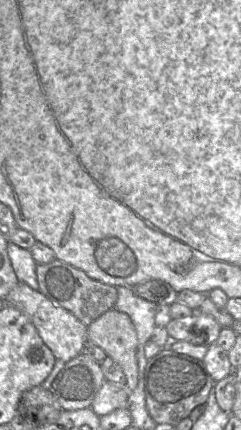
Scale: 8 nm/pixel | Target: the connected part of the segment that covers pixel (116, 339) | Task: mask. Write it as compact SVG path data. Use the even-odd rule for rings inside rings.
M115 309L105 312L88 326L87 341L102 348L107 356L120 365L126 377L127 390L133 391L138 384L138 339L130 316Z

